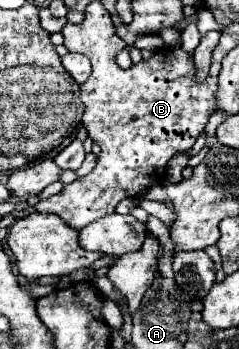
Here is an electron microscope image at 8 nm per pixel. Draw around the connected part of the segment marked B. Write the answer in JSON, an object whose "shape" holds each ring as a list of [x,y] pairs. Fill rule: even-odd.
{"shape":[[[182,48],[158,50],[150,60],[142,60],[128,70],[120,68],[118,64],[92,64],[90,78],[80,86],[80,100],[84,104],[82,124],[86,126],[88,136],[102,148],[96,168],[90,174],[64,186],[62,192],[40,200],[36,210],[44,214],[58,214],[68,226],[80,230],[88,222],[114,214],[114,208],[120,200],[142,196],[148,188],[164,180],[168,162],[174,154],[190,150],[194,146],[210,114],[214,112],[216,90],[218,74],[210,75],[209,70],[204,82],[196,82],[193,59],[188,58]]]}

